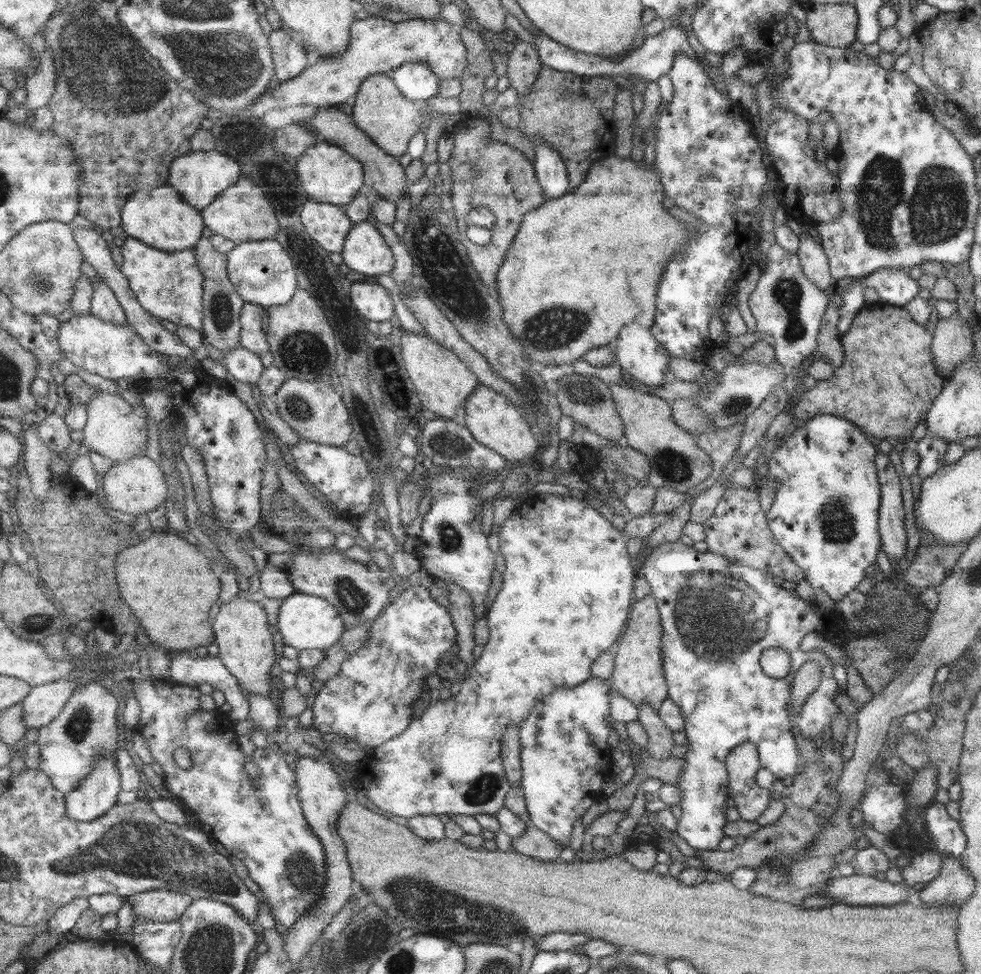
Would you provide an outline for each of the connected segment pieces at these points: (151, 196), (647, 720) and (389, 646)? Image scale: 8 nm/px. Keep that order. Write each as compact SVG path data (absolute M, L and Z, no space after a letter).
M170 184L134 193L129 198L122 217L123 228L130 237L142 239L153 248L166 252L196 249L207 226L203 211L186 202L184 194Z
M644 703L640 709L640 720L649 732L650 744L646 753L658 759L668 759L674 756L672 748L676 746L675 731L666 725L661 713L650 703Z
M426 586L406 589L373 623L366 644L350 655L341 671L322 686L314 704L314 726L322 734L337 733L347 737L351 745L363 747L367 753L409 731L416 714L414 706L432 692L428 678L438 675L442 658L458 645L459 631L450 608L438 603Z

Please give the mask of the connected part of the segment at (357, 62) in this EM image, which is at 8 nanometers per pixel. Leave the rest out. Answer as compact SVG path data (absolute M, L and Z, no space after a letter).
M369 16L354 22L352 46L342 56L334 58L319 57L319 61L310 66L304 74L283 82L275 90L270 88L254 106L257 116L266 116L272 108L286 108L286 106L340 106L350 101L352 96L360 93L361 86L370 76L376 74L391 75L405 62L420 62L435 70L441 80L450 78L461 79L470 64L470 52L460 28L444 18L440 19L410 19L407 21L393 21L378 16Z

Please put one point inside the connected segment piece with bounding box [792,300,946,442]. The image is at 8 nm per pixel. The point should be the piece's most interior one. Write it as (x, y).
(887, 382)

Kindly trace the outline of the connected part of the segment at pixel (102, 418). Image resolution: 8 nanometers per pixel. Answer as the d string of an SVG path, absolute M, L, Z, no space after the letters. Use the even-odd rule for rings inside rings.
M100 391L87 406L89 422L79 435L85 450L100 452L118 463L146 455L149 433L148 420L146 420L146 414L142 412L142 409L134 408L120 394L110 394L105 391Z

